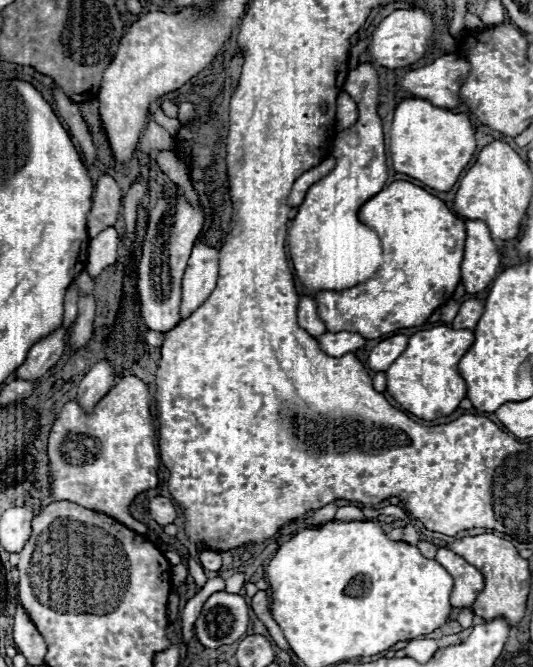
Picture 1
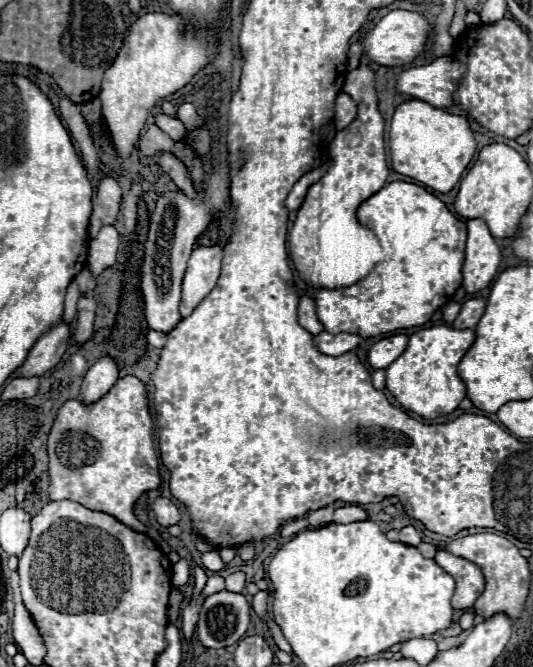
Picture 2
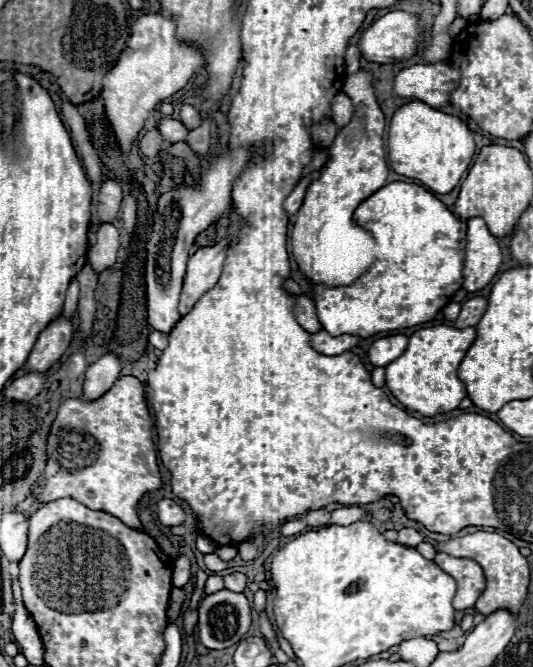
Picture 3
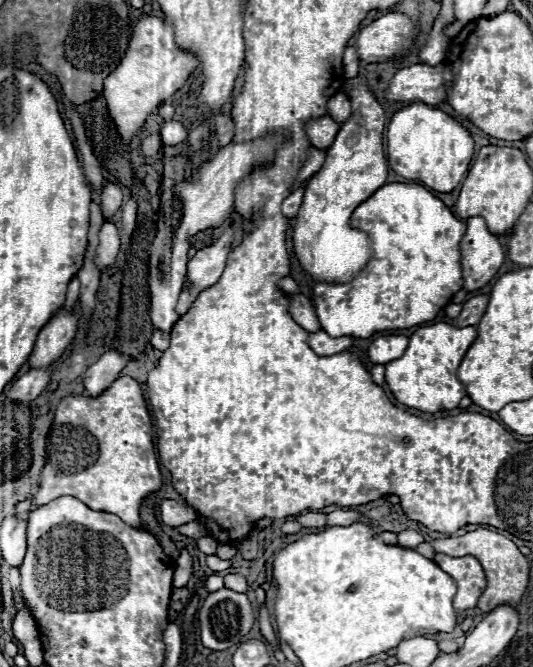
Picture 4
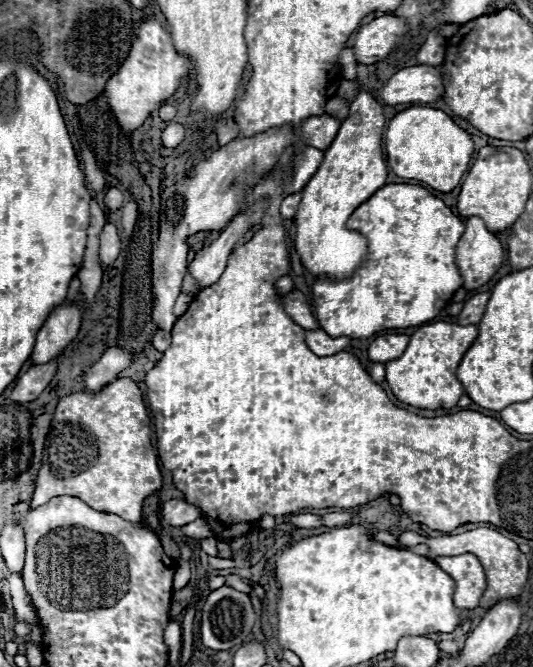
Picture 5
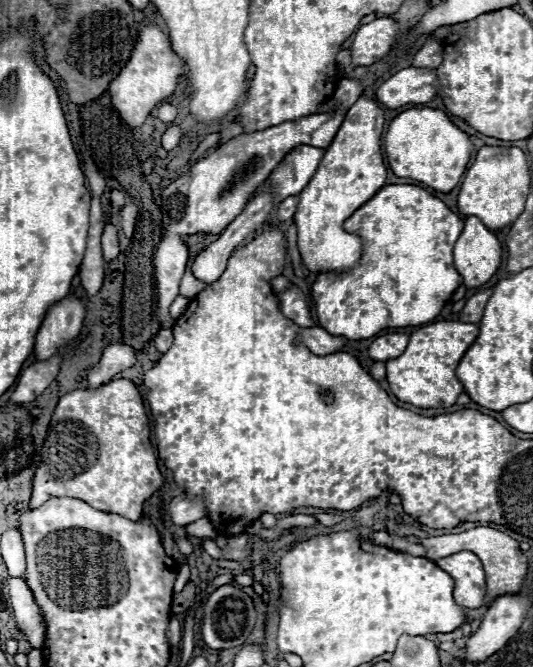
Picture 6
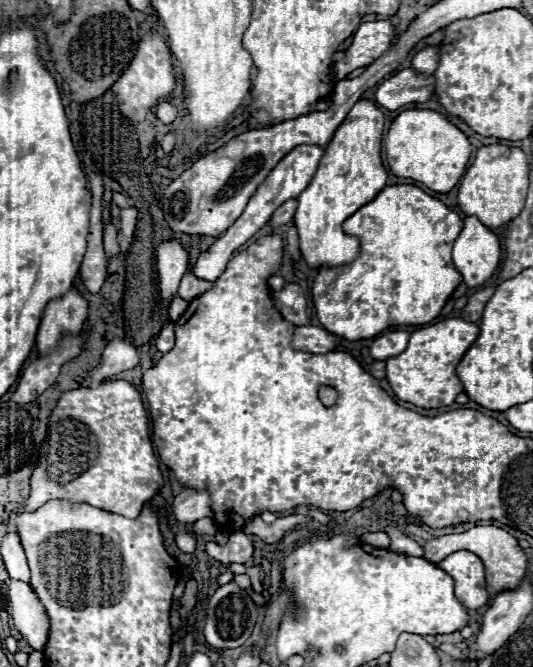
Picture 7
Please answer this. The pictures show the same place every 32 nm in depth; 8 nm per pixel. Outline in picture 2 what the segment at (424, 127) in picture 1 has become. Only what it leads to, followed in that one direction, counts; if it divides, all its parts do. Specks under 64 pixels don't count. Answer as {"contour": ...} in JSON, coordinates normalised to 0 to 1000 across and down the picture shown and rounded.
{"contour":[[[769,150],[743,162],[732,186],[732,237],[747,261],[780,267],[818,288],[844,288],[893,228],[893,210],[867,174],[841,171],[792,150]]]}

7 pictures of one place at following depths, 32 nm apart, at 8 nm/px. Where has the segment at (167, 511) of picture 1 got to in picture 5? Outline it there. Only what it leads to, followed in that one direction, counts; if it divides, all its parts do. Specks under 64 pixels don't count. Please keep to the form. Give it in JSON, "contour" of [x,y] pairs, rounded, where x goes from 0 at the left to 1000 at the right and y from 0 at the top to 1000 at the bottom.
{"contour":[[[326,747],[304,759],[304,774],[308,774],[308,783],[315,783],[319,789],[349,789],[349,786],[379,777],[383,768],[375,765],[375,759],[353,753],[345,747]]]}

